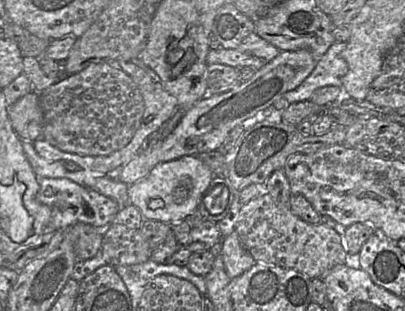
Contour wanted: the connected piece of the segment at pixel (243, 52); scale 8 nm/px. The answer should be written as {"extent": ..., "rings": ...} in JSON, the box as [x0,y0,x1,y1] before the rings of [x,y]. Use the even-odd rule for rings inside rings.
{"extent":[207,32,280,70],"rings":[[[255,32],[245,37],[235,49],[210,49],[207,64],[223,64],[233,68],[251,67],[259,70],[273,60],[280,50]]]}

